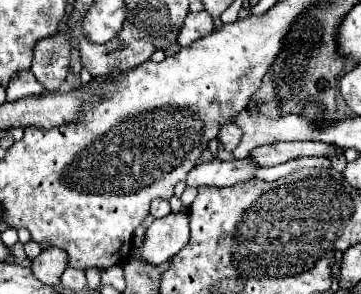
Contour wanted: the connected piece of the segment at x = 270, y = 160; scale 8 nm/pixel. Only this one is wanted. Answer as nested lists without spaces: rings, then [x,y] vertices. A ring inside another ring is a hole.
[[[274,142],[256,146],[252,150],[252,160],[256,166],[276,166],[300,156],[332,156],[336,146],[324,142]]]

